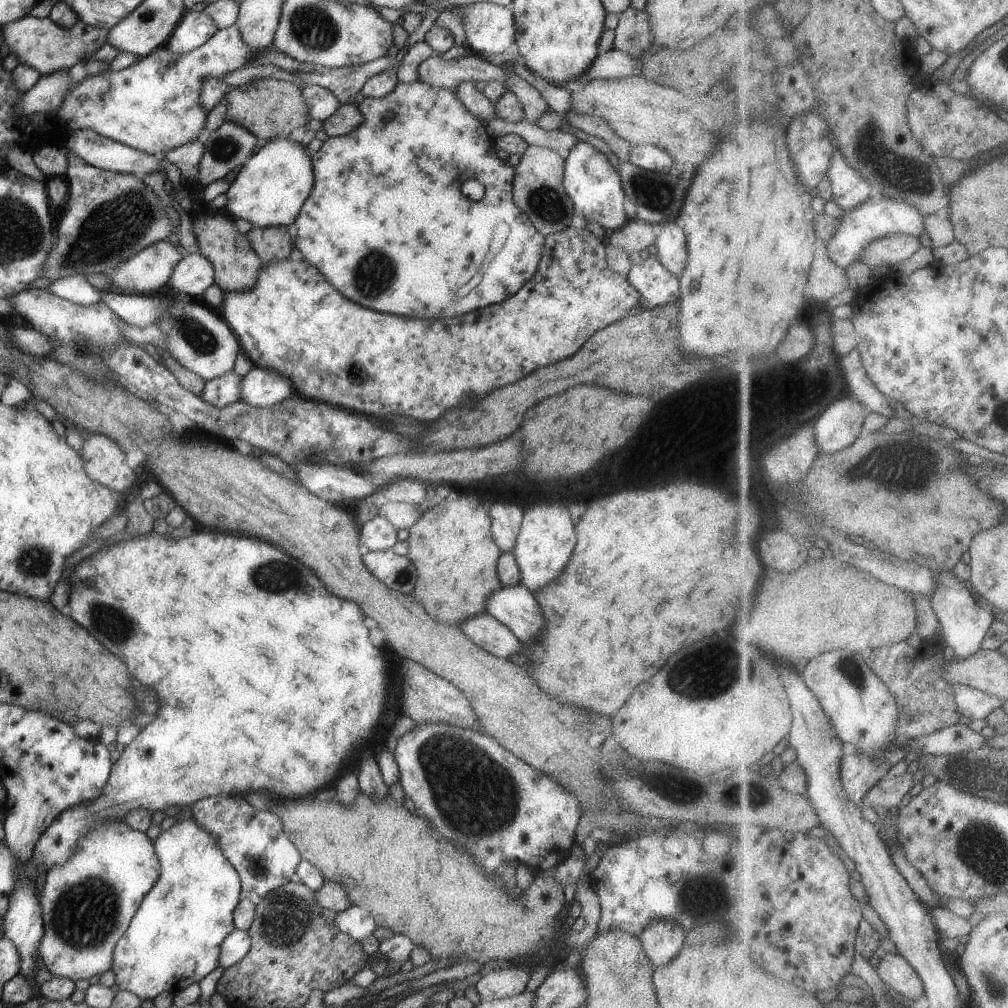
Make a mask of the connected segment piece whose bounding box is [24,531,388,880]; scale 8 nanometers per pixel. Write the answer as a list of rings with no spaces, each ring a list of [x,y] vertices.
[[[174,532],[164,534],[162,538],[156,533],[138,536],[138,538],[128,537],[122,542],[110,544],[88,556],[88,560],[80,562],[72,576],[68,576],[70,582],[70,618],[84,626],[96,640],[100,640],[112,654],[120,656],[126,666],[130,668],[132,676],[140,680],[146,686],[152,686],[160,698],[160,712],[156,714],[156,720],[150,722],[140,734],[125,746],[124,752],[113,765],[112,773],[106,782],[106,786],[100,798],[68,808],[64,810],[44,832],[36,842],[32,853],[32,864],[26,868],[26,876],[30,880],[35,880],[38,870],[48,871],[50,866],[56,864],[66,864],[72,856],[72,852],[78,848],[78,840],[86,836],[94,824],[104,824],[106,820],[122,820],[130,810],[134,808],[144,808],[151,814],[163,812],[168,806],[192,807],[194,802],[203,797],[226,793],[230,796],[248,796],[250,790],[262,790],[262,792],[272,792],[280,798],[300,798],[308,796],[324,786],[328,786],[332,780],[336,780],[346,766],[348,754],[352,746],[364,746],[364,736],[366,742],[372,740],[374,730],[381,726],[382,710],[385,710],[386,700],[382,700],[384,688],[388,688],[386,682],[386,658],[377,646],[370,644],[368,634],[374,632],[368,630],[362,618],[366,618],[362,608],[356,602],[346,602],[338,596],[332,596],[312,574],[310,568],[300,564],[298,560],[286,556],[280,548],[266,544],[262,540],[254,538],[244,538],[244,536],[232,536],[232,534],[216,534],[216,532],[196,532],[190,538],[182,540],[172,540]]]

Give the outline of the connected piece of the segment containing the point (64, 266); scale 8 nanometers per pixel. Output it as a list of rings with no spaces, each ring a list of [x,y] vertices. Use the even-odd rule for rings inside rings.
[[[67,152],[68,170],[64,175],[67,181],[67,203],[64,205],[64,217],[58,224],[58,237],[54,238],[54,246],[48,252],[48,258],[42,266],[42,276],[54,284],[66,276],[86,276],[88,274],[104,274],[112,276],[112,272],[128,258],[156,242],[165,241],[172,232],[172,222],[166,214],[166,205],[154,190],[147,186],[142,178],[134,174],[114,173],[89,166],[76,154]]]

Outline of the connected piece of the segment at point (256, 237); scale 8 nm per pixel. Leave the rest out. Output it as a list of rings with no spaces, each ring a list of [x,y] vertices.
[[[284,226],[252,228],[247,233],[252,249],[265,264],[274,264],[292,258],[292,238]]]

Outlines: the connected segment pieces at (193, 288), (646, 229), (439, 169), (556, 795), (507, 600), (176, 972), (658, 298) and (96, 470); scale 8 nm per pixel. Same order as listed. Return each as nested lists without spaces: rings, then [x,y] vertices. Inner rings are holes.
[[[199,253],[185,255],[172,272],[169,286],[176,295],[200,301],[204,290],[216,284],[212,264]]]
[[[627,218],[627,222],[610,233],[608,243],[626,253],[642,252],[655,244],[659,234],[659,225],[643,222],[636,218]]]
[[[419,79],[407,82],[400,80],[396,88],[390,94],[386,94],[384,98],[363,97],[358,103],[358,109],[364,118],[362,124],[344,136],[330,137],[323,142],[318,152],[314,152],[310,156],[314,172],[313,188],[294,222],[296,225],[296,238],[294,238],[296,242],[294,244],[299,250],[298,256],[312,264],[326,278],[326,281],[330,282],[330,286],[336,288],[336,291],[340,292],[344,298],[348,298],[364,308],[372,308],[372,310],[388,312],[388,314],[396,314],[396,316],[408,316],[408,318],[452,318],[452,316],[474,312],[474,310],[480,310],[480,308],[486,308],[492,304],[500,304],[502,296],[504,296],[504,300],[508,296],[514,296],[536,274],[544,249],[545,237],[532,226],[526,214],[516,207],[513,196],[514,168],[510,166],[508,161],[498,158],[494,139],[488,134],[486,125],[468,112],[468,108],[458,100],[456,90],[457,88],[430,86]],[[471,179],[477,180],[486,189],[484,198],[478,202],[466,198],[460,190],[462,182]],[[498,224],[510,226],[510,236],[508,236],[506,244],[494,256],[494,260],[492,260],[490,268],[486,270],[478,288],[458,300],[456,292],[480,270],[482,260],[488,254],[488,240],[492,240],[492,234],[494,234]]]
[[[430,723],[430,724],[417,724],[416,728],[408,730],[406,734],[400,736],[400,739],[393,745],[395,754],[395,762],[398,766],[400,774],[400,784],[406,792],[408,798],[412,798],[412,802],[416,804],[416,808],[430,820],[430,824],[448,840],[468,848],[468,852],[478,860],[478,864],[484,868],[484,872],[488,874],[494,874],[498,872],[500,868],[504,868],[504,864],[507,862],[518,868],[520,865],[528,866],[526,868],[532,868],[537,873],[543,873],[554,866],[559,866],[566,858],[570,856],[570,850],[575,843],[575,832],[578,828],[579,820],[582,814],[581,802],[574,794],[570,794],[570,790],[566,790],[564,786],[560,786],[556,780],[552,780],[552,776],[546,776],[544,772],[532,768],[530,764],[523,762],[518,756],[514,756],[510,750],[502,748],[498,742],[489,738],[486,734],[480,730],[462,730],[462,728],[456,728],[456,726],[448,726],[444,723]]]
[[[522,584],[512,588],[503,586],[486,600],[486,613],[504,624],[521,644],[532,644],[540,636],[544,628],[540,608],[534,593]]]
[[[193,817],[160,832],[152,844],[160,862],[160,876],[140,902],[136,915],[112,952],[116,985],[122,991],[136,994],[142,1001],[153,1001],[162,992],[176,994],[190,984],[199,984],[212,970],[219,968],[220,944],[235,930],[233,913],[242,892],[238,872],[222,854],[218,838],[206,832]]]
[[[656,257],[632,265],[626,278],[639,291],[639,310],[650,310],[678,300],[678,276],[666,270]]]
[[[88,433],[83,440],[82,464],[90,480],[124,494],[134,483],[134,470],[126,464],[124,452],[106,436]]]

